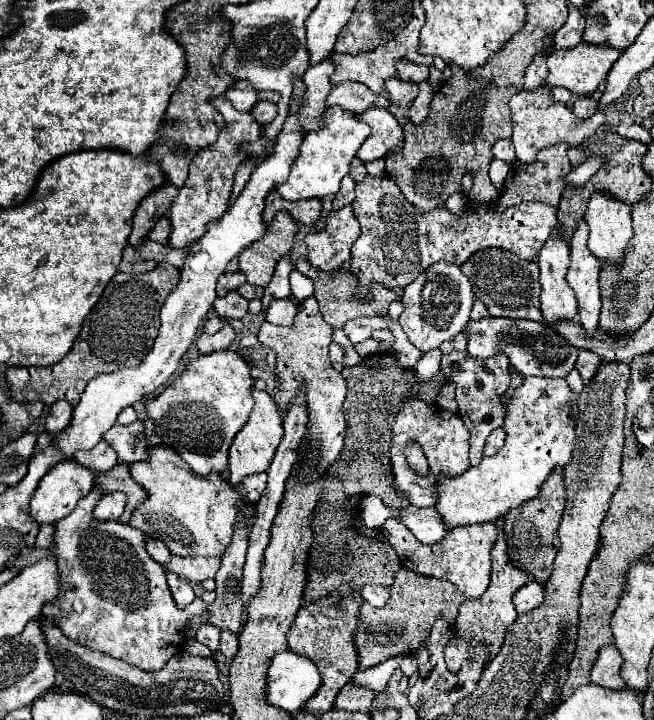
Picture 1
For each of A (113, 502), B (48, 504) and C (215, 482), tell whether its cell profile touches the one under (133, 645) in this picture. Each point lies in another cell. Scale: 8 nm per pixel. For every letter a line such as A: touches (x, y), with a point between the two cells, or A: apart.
A: touches (97, 518)
B: touches (73, 508)
C: touches (137, 528)

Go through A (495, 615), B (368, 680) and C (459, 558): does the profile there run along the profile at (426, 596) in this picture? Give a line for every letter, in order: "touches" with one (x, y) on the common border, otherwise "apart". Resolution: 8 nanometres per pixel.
A: touches (457, 611)
B: touches (381, 662)
C: touches (437, 578)

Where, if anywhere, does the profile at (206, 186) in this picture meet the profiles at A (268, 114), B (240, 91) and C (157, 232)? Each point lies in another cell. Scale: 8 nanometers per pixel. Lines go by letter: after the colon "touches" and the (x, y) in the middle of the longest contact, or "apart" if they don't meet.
A: touches (255, 120)
B: touches (231, 102)
C: touches (169, 227)

